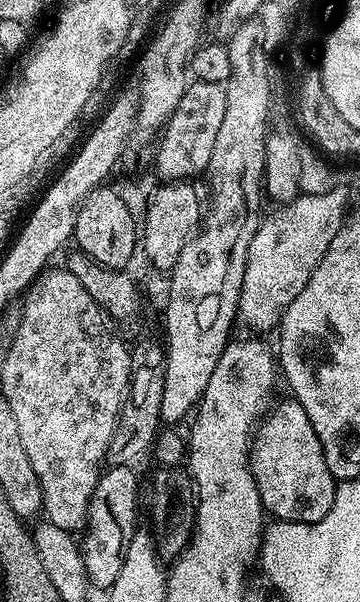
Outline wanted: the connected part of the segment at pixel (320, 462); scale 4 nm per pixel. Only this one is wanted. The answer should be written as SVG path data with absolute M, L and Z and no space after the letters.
M295 399L288 400L278 400L270 408L264 420L258 424L253 435L253 444L249 446L249 470L252 471L255 483L259 487L259 499L266 514L272 515L278 521L315 523L323 519L327 511L331 511L338 482L327 467L327 459L323 455L319 435L315 435L315 427L311 427L311 419L307 419L307 411L303 411L303 407Z

